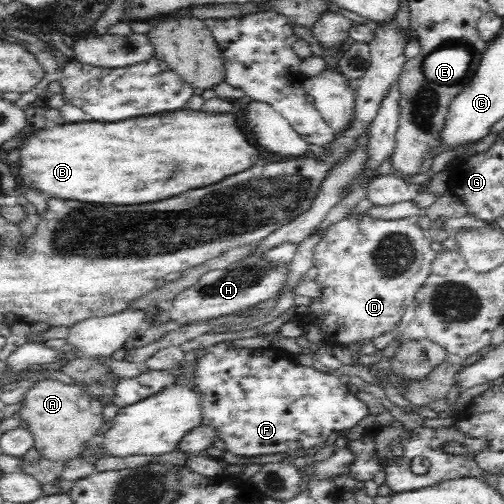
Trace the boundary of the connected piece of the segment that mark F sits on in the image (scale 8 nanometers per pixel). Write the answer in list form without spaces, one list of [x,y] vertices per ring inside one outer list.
[[[224,340],[217,344],[204,347],[203,350],[196,352],[196,368],[194,368],[193,378],[190,380],[194,382],[196,387],[204,393],[204,420],[203,424],[214,427],[220,431],[220,440],[223,442],[226,451],[236,454],[236,456],[262,456],[267,454],[274,454],[277,452],[290,452],[298,449],[309,449],[324,443],[326,438],[332,432],[338,432],[344,429],[350,429],[357,425],[366,415],[369,415],[368,404],[356,398],[354,394],[349,391],[349,385],[341,383],[338,377],[324,372],[320,372],[320,368],[313,368],[302,366],[292,359],[292,353],[282,350],[281,348],[262,347],[262,348],[244,348],[244,346],[236,346],[232,340]]]

